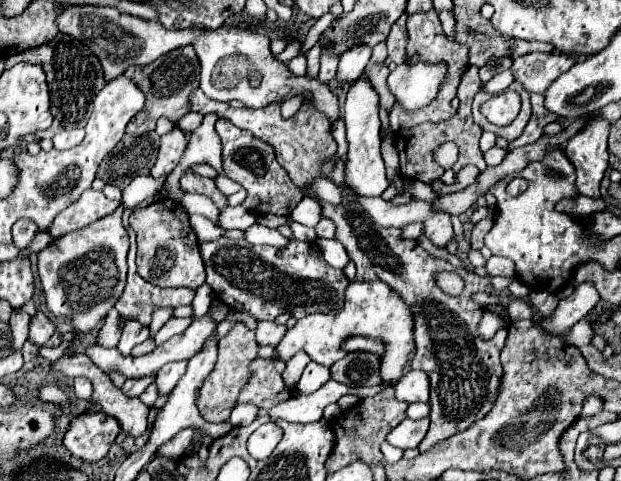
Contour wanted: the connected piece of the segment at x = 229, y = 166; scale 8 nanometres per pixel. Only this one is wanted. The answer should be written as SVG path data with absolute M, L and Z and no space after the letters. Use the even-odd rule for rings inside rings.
M226 119L216 121L216 131L222 139L222 157L224 157L226 175L232 181L240 183L248 191L248 197L242 205L248 211L256 213L256 215L268 215L268 213L272 213L272 215L290 215L292 209L302 201L302 193L290 181L290 177L284 175L284 169L276 161L274 149L268 143L254 137L252 133L248 133L244 129L238 129L236 125L232 125Z

